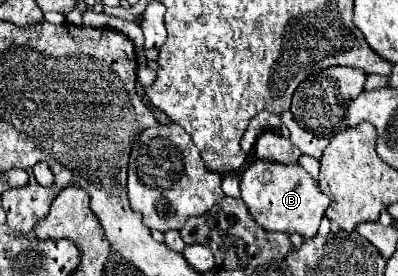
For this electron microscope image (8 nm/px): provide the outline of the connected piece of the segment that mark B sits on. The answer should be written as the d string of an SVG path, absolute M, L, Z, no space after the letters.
M268 161L252 163L240 179L242 199L250 209L250 215L266 231L300 233L302 237L314 237L320 227L320 219L328 209L328 197L320 193L318 183L300 165L278 165Z

